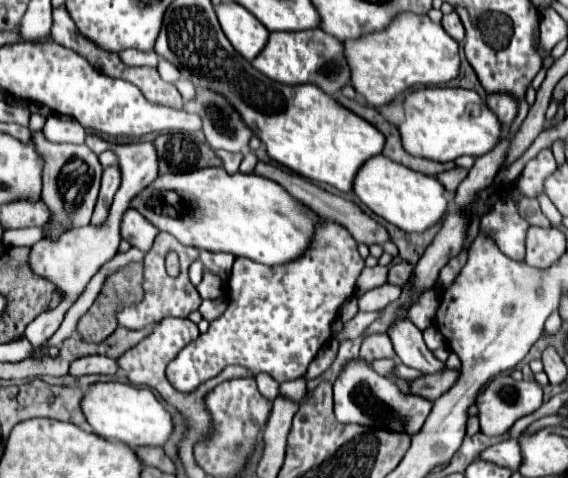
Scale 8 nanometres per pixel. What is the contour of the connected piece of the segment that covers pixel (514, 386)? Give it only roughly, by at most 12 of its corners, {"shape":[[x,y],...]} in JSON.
{"shape":[[508,373],[476,395],[480,431],[506,433],[542,405],[536,381]]}

